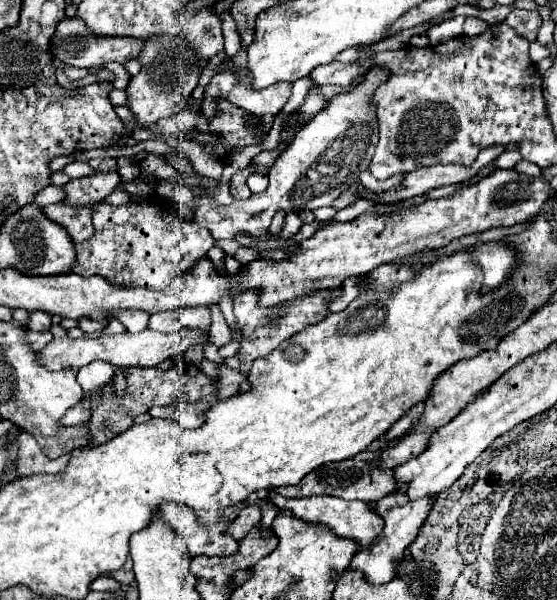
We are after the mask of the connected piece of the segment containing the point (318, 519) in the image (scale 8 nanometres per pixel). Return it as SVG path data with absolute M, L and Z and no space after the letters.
M271 494L271 502L279 506L279 510L291 512L297 520L303 520L313 526L327 526L335 536L353 540L355 544L359 544L359 548L367 548L369 540L373 540L383 526L383 518L365 502L347 502L337 500L335 496L315 496L313 500L301 500L301 498L283 498L281 494Z

